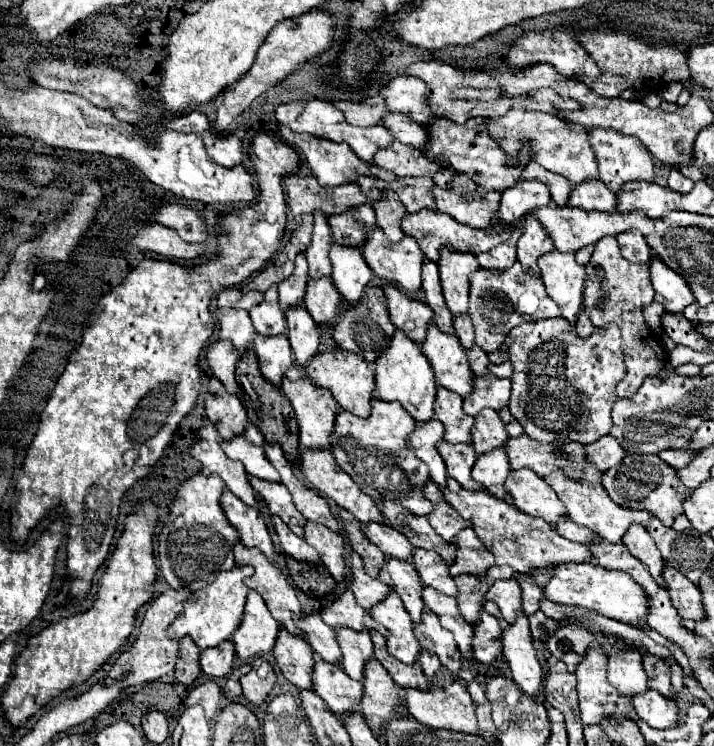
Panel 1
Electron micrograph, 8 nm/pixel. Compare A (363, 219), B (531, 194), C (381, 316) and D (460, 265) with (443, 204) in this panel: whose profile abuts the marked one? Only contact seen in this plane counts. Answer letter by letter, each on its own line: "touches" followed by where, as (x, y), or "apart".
A: apart
B: touches (499, 206)
C: apart
D: apart

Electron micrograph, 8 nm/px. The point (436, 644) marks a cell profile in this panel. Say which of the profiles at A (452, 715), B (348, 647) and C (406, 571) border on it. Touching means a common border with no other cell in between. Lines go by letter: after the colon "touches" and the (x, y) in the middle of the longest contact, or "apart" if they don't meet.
A: touches (450, 672)
B: apart
C: touches (421, 616)

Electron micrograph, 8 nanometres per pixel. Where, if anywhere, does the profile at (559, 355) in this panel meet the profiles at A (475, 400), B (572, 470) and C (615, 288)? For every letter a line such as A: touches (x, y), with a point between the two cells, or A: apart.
A: touches (510, 392)
B: touches (553, 442)
C: touches (622, 350)

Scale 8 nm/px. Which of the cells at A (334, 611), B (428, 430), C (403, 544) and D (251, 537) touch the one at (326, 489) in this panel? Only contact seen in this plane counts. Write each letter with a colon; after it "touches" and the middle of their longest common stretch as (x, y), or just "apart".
A: apart
B: apart
C: touches (373, 522)
D: apart

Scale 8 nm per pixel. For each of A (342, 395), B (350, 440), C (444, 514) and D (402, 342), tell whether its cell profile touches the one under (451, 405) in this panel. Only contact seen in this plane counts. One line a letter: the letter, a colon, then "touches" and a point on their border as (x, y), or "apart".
A: apart
B: apart
C: apart
D: touches (434, 401)

